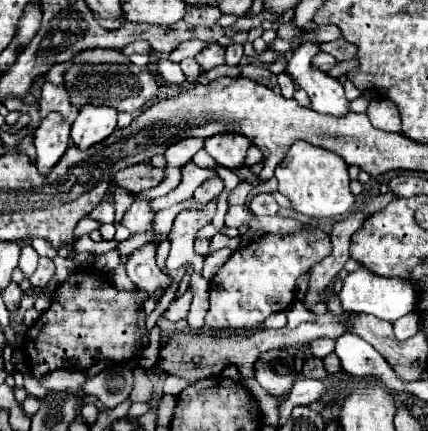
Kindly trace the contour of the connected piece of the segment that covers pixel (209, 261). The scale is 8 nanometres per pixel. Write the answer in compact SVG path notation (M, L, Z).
M218 250L216 254L206 256L206 258L204 258L204 270L202 270L202 276L210 280L210 278L220 270L220 266L230 258L230 254L232 254L232 250Z

